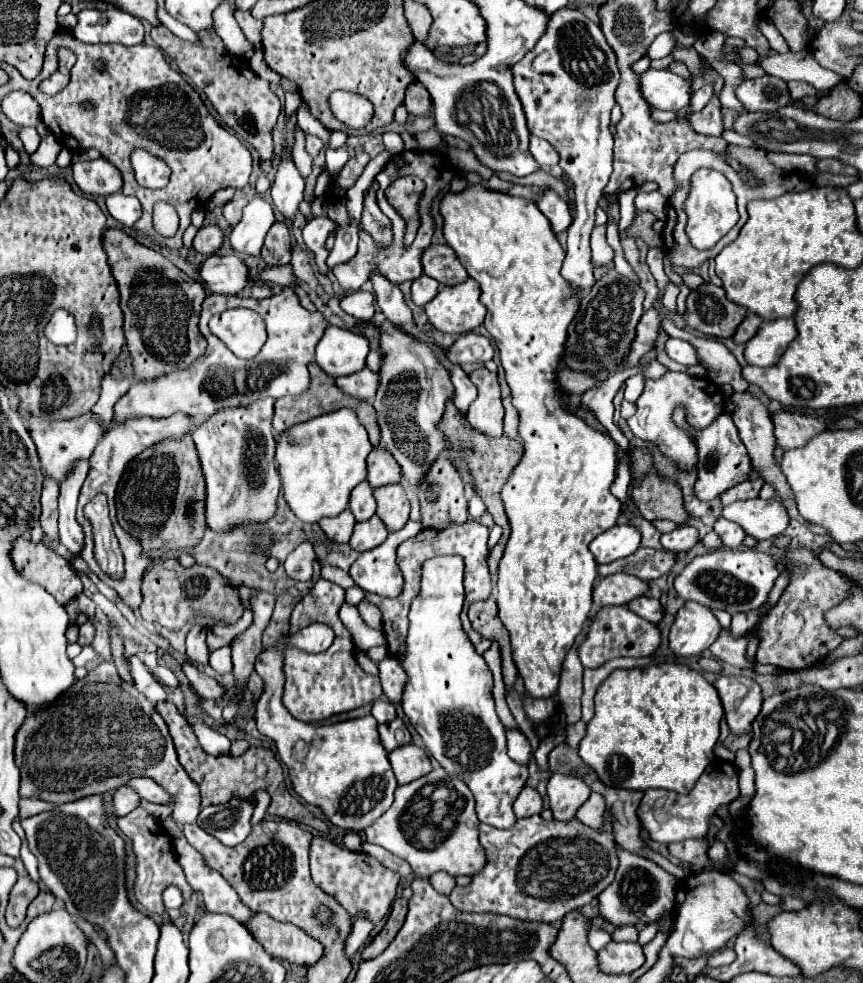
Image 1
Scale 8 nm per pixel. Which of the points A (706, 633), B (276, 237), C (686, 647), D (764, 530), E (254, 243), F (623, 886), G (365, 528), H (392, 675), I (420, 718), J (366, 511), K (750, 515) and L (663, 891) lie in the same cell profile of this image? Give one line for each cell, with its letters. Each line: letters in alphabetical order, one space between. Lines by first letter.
A C
B
D K
E
F L
G
H
I
J

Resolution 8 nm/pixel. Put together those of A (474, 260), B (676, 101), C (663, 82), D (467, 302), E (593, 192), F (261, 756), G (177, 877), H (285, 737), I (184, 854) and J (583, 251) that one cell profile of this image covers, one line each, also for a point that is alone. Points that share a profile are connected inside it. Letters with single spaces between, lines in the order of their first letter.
A
B C
D
E J
F
G
H
I

